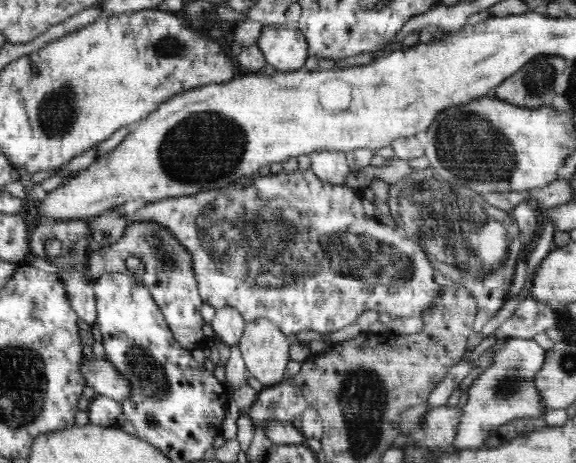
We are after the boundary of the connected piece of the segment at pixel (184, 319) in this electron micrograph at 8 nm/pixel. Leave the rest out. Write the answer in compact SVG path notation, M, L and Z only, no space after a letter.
M141 219L127 223L121 238L112 245L103 246L100 251L89 250L86 269L94 277L94 281L105 273L125 273L128 272L125 262L129 256L139 258L143 262L145 273L140 279L160 307L178 343L189 350L201 347L207 341L201 330L205 322L199 313L204 302L200 297L199 281L195 274L191 251L163 223Z

